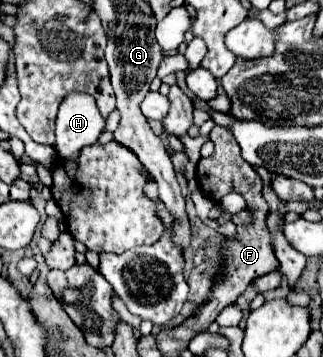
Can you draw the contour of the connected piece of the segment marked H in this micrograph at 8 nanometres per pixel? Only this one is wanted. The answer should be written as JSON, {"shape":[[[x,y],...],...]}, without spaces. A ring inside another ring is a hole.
{"shape":[[[69,93],[57,113],[55,149],[61,159],[75,159],[81,147],[97,143],[107,119],[99,113],[89,93]]]}

